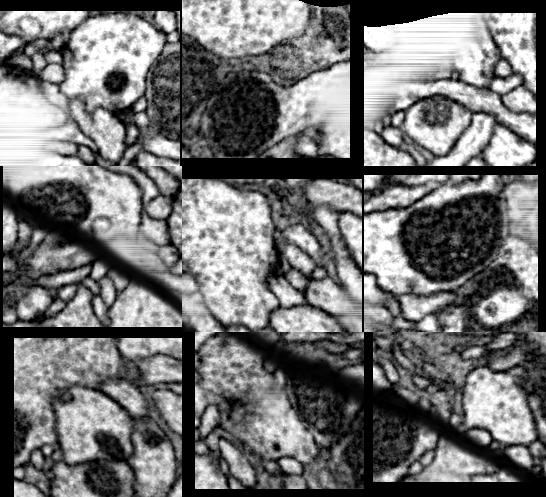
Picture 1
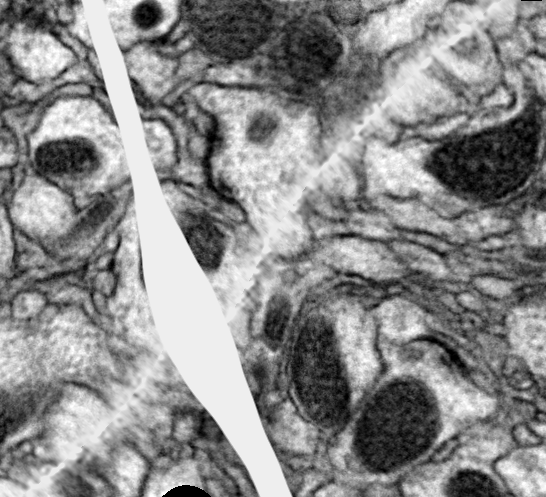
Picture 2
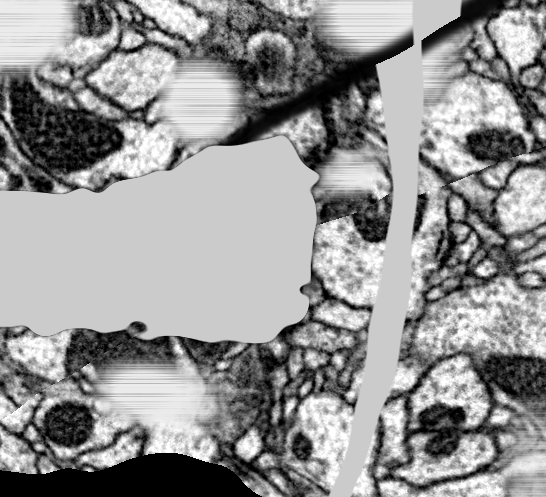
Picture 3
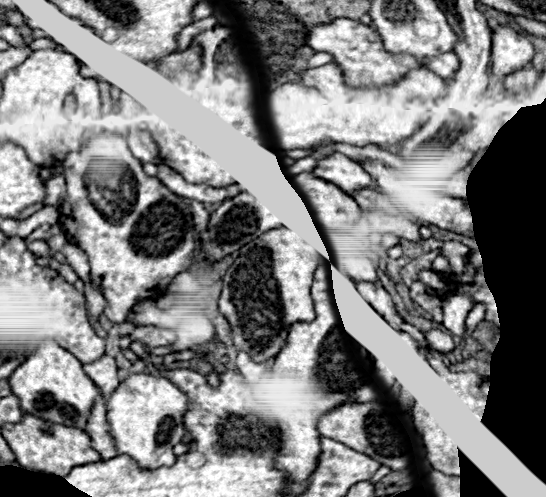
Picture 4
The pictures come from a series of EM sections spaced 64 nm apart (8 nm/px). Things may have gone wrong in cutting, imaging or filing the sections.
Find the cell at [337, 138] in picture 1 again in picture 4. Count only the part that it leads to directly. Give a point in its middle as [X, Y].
[356, 49]

